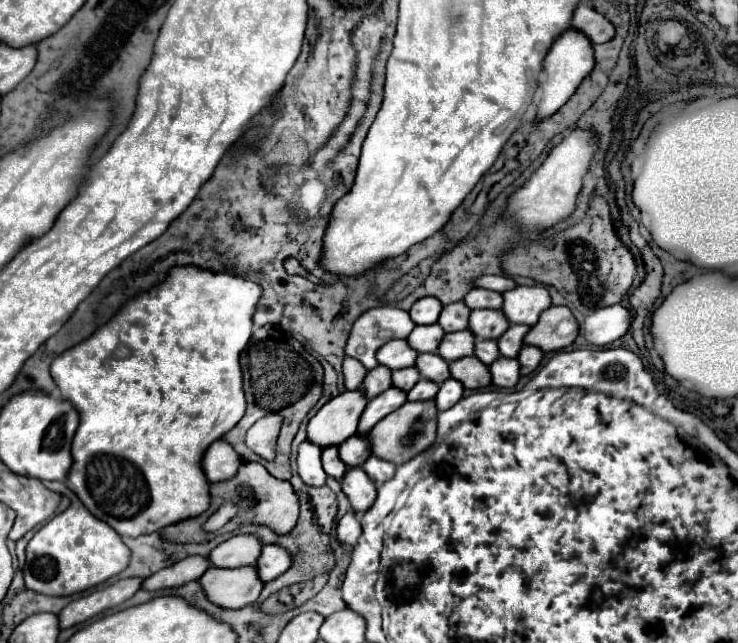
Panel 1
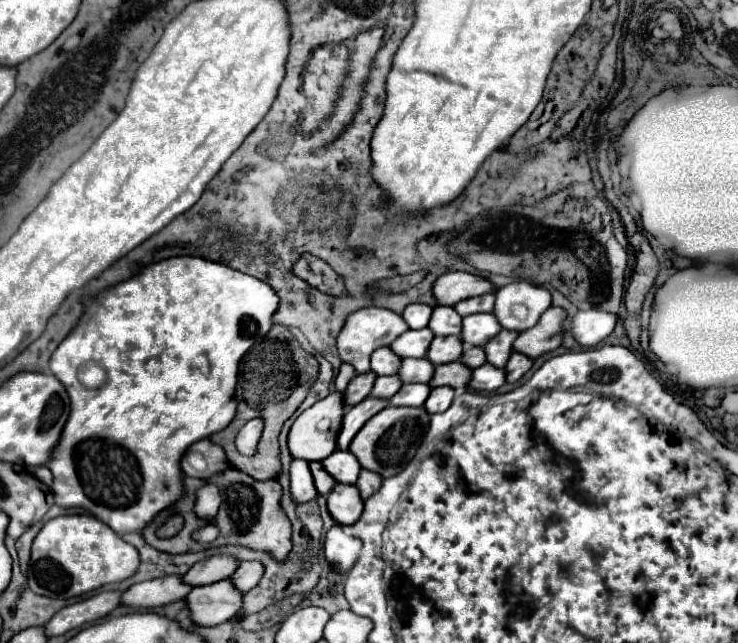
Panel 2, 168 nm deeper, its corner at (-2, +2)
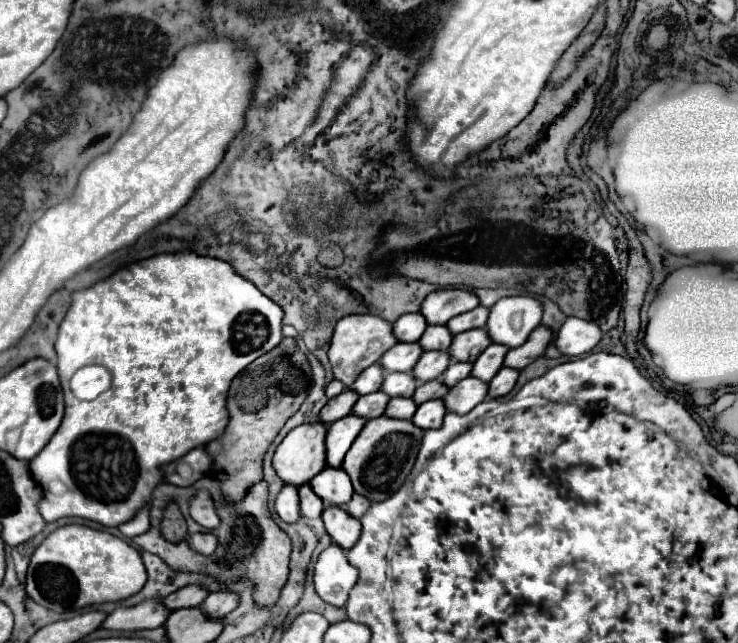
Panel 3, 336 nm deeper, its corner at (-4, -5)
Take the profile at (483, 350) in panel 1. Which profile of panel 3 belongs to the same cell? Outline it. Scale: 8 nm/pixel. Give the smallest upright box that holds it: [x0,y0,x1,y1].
[442,362,472,386]

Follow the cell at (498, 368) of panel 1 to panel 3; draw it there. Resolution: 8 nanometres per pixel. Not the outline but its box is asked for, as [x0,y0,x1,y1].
[444,376,488,414]

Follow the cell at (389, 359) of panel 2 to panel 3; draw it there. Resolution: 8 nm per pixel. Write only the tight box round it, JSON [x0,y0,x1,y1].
[352,364,384,396]

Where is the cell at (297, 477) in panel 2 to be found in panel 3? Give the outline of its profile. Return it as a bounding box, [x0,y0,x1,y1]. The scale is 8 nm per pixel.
[274,484,300,522]

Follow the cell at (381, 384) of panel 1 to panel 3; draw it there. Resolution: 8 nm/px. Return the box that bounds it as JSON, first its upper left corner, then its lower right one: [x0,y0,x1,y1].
[320,388,360,424]

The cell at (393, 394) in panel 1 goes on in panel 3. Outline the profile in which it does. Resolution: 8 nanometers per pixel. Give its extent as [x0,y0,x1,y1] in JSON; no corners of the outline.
[326,414,368,468]

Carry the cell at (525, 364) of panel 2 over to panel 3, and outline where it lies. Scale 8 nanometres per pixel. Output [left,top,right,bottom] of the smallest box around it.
[490,366,518,398]

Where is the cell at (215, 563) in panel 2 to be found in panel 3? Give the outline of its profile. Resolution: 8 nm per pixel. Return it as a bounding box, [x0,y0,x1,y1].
[162,584,210,612]

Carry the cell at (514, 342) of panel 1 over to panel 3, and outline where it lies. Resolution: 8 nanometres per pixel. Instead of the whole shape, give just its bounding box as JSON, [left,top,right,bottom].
[472,344,508,382]

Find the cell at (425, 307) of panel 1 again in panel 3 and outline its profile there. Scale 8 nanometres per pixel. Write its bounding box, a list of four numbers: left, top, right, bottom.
[394,312,428,342]

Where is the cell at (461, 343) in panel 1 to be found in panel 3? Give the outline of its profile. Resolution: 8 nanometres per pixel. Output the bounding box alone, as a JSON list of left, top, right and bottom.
[414,350,450,382]

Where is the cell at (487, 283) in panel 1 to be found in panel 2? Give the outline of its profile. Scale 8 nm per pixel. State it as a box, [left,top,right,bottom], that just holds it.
[432,273,494,307]

